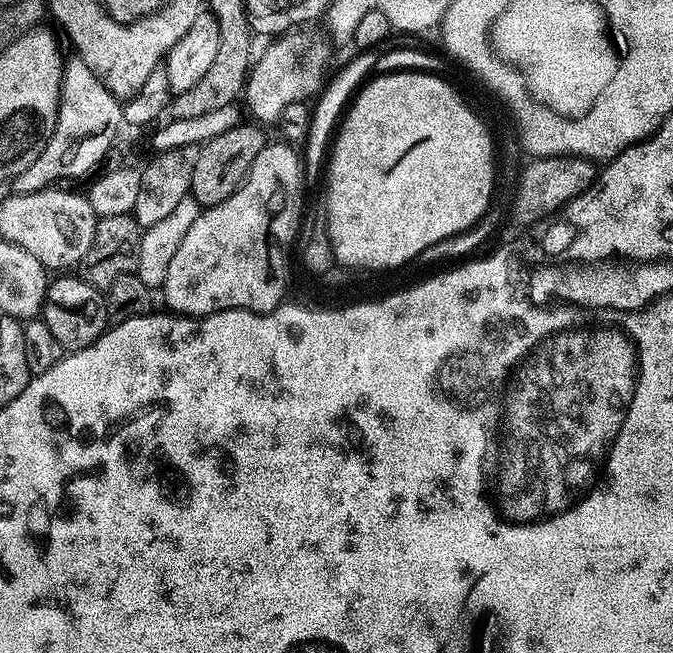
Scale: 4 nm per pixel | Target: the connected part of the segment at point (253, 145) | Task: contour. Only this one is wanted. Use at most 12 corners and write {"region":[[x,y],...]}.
{"region":[[238,126],[199,145],[190,194],[230,198],[262,154],[265,129]]}

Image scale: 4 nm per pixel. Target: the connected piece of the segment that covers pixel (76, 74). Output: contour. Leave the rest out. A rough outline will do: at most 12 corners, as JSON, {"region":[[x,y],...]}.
{"region":[[79,58],[64,65],[46,150],[10,182],[37,192],[95,169],[124,110]]}

